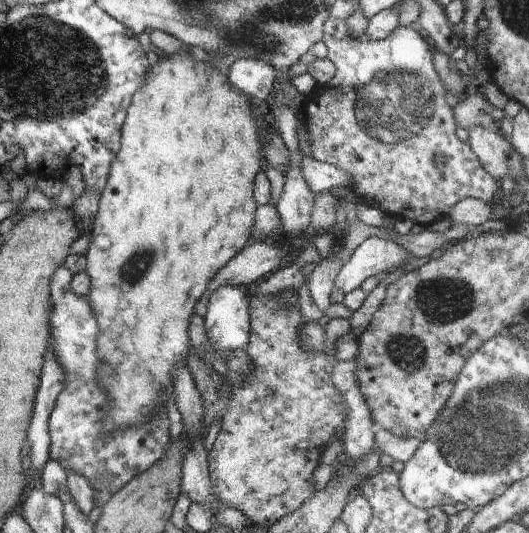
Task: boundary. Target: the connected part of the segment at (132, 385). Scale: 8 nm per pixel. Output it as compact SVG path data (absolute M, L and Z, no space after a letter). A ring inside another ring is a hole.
M189 49L182 51L182 53L169 54L168 56L160 54L160 56L159 61L146 71L144 83L134 93L132 103L128 107L122 127L121 146L110 167L108 181L102 189L98 211L90 231L90 247L85 253L87 261L85 272L91 279L91 288L86 299L94 311L94 317L98 321L100 331L98 343L96 343L98 357L102 359L100 369L98 369L98 379L104 385L108 399L110 399L110 413L102 423L108 433L124 431L126 427L142 425L142 423L150 421L150 417L157 412L160 406L160 399L166 401L168 397L173 397L174 365L179 361L186 360L191 352L188 331L197 301L208 292L210 281L216 273L252 241L251 231L254 227L255 211L258 204L253 197L254 182L257 173L265 168L262 145L256 134L257 125L250 110L252 100L229 83L224 65L222 65L222 69L218 69L212 63L198 60L192 56Z

